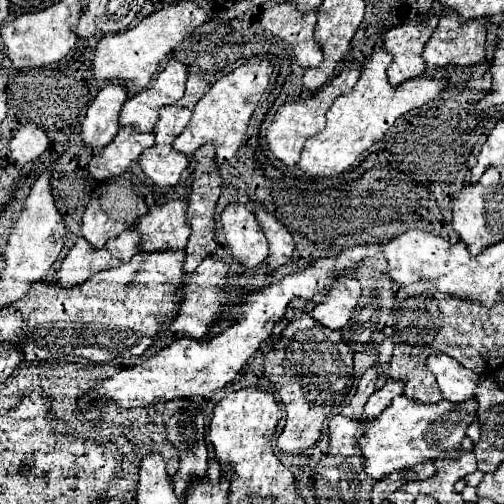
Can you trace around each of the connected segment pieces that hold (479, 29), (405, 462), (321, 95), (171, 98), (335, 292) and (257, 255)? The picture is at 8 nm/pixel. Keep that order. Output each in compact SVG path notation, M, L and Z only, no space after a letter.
M450 11L448 15L440 17L434 35L426 43L422 59L428 69L448 69L448 67L472 67L482 63L484 59L484 19L480 23L460 23L458 13Z
M406 395L396 397L390 403L390 409L384 409L380 413L380 417L376 417L374 423L366 427L366 433L360 439L360 449L362 449L362 455L366 459L366 473L372 479L382 479L384 475L390 475L392 471L398 471L402 467L418 467L426 461L438 459L440 455L448 455L450 459L454 455L460 455L462 453L460 443L466 437L466 429L476 421L476 417L478 417L476 397L472 397L470 401L462 401L462 405L454 405L452 401L446 401L446 399L442 399L434 405L424 405L416 399L408 399Z
M350 63L338 77L334 77L324 89L316 91L312 97L308 97L308 99L304 99L304 101L300 101L300 103L292 101L292 103L280 107L278 113L276 113L276 117L274 117L274 121L272 121L270 127L266 129L268 149L270 149L286 167L296 165L298 159L300 159L302 141L306 141L306 139L310 139L312 135L320 133L320 129L322 129L324 123L326 123L326 113L328 113L330 105L336 101L336 97L348 93L348 91L356 85L358 77L360 77L360 67L358 67L356 63Z
M172 59L156 81L128 99L120 111L120 127L136 127L140 131L152 131L158 121L158 109L174 105L184 95L186 65Z
M344 279L344 283L338 281L330 287L324 303L320 303L320 305L304 303L304 305L292 305L292 307L308 313L310 317L314 317L318 323L322 323L328 329L342 329L348 323L352 309L356 307L360 295L362 295L362 289L360 289L358 281Z
M228 205L222 211L220 221L224 245L230 249L230 259L236 267L234 275L250 271L266 259L268 243L252 211L248 211L242 205Z

